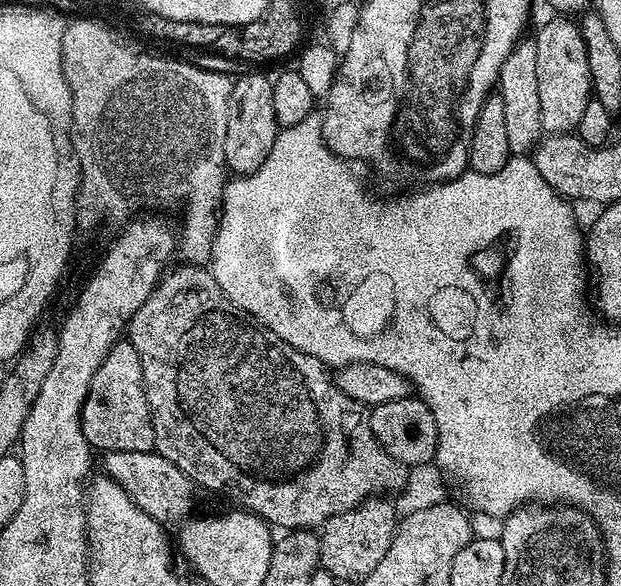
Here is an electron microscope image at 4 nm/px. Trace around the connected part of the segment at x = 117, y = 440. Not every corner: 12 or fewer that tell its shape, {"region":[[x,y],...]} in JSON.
{"region":[[118,342],[81,408],[85,441],[151,452],[153,419],[134,344]]}

